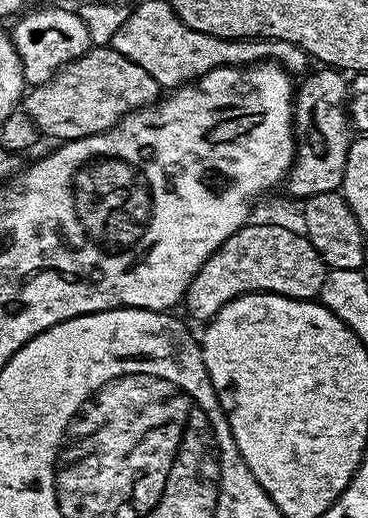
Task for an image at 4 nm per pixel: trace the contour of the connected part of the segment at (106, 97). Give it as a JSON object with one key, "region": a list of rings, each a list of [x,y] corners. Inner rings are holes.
{"region":[[[93,47],[83,57],[70,61],[64,69],[55,74],[55,78],[44,85],[34,86],[24,96],[21,105],[26,113],[33,119],[36,130],[47,137],[56,137],[56,142],[76,141],[89,135],[103,133],[119,124],[133,109],[143,109],[160,100],[161,86],[145,67],[137,67],[133,59],[125,59],[113,47]]]}

